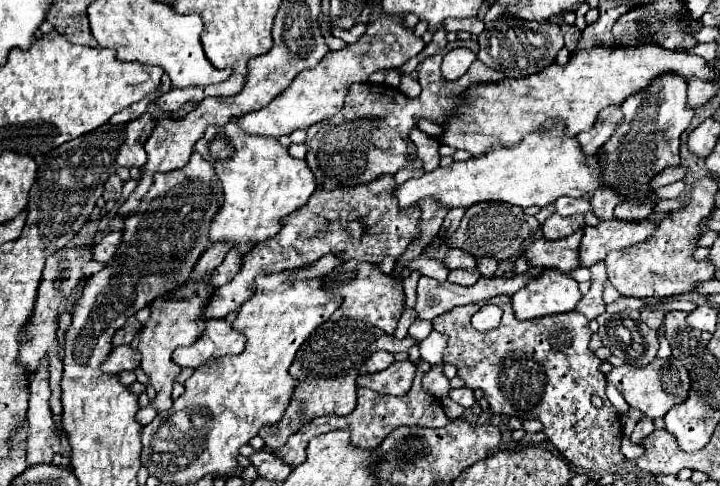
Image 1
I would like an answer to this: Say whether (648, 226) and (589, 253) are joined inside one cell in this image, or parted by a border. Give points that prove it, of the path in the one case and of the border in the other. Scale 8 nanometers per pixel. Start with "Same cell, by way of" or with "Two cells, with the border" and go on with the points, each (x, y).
Same cell, by way of (606, 237), (594, 247)

